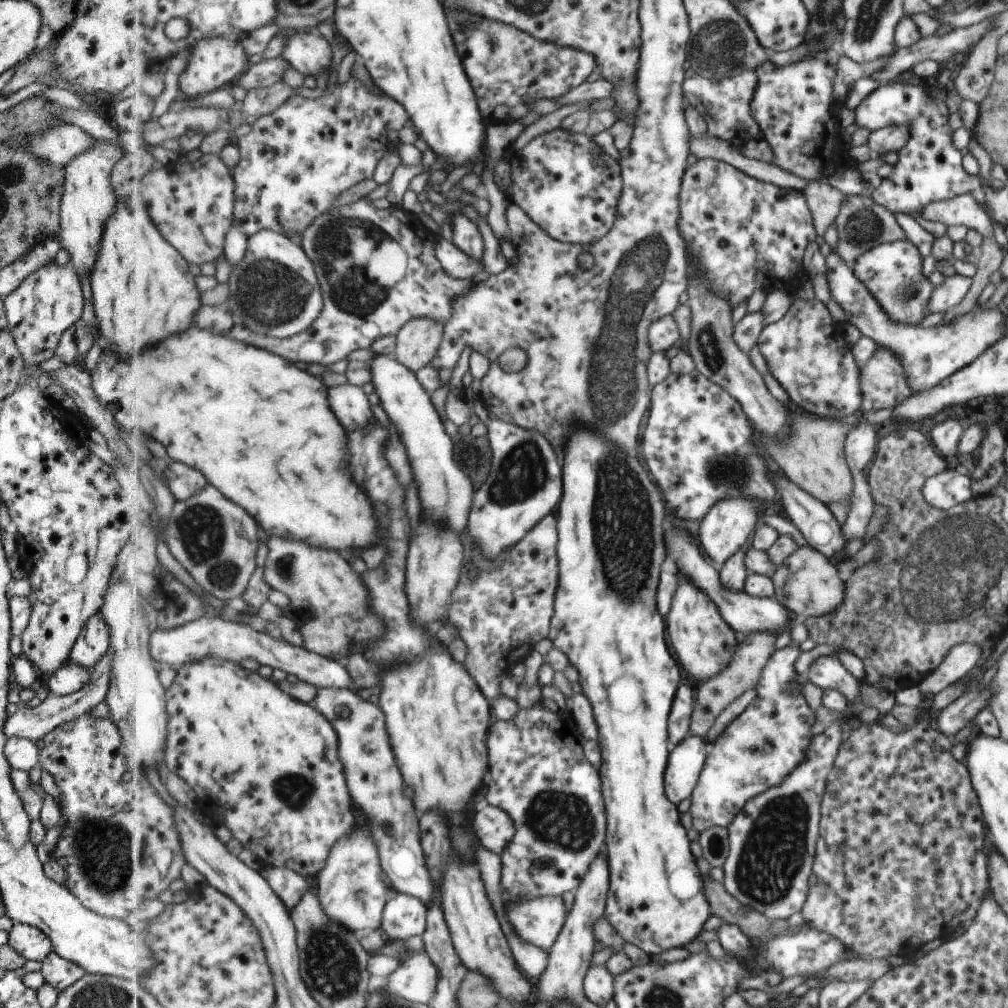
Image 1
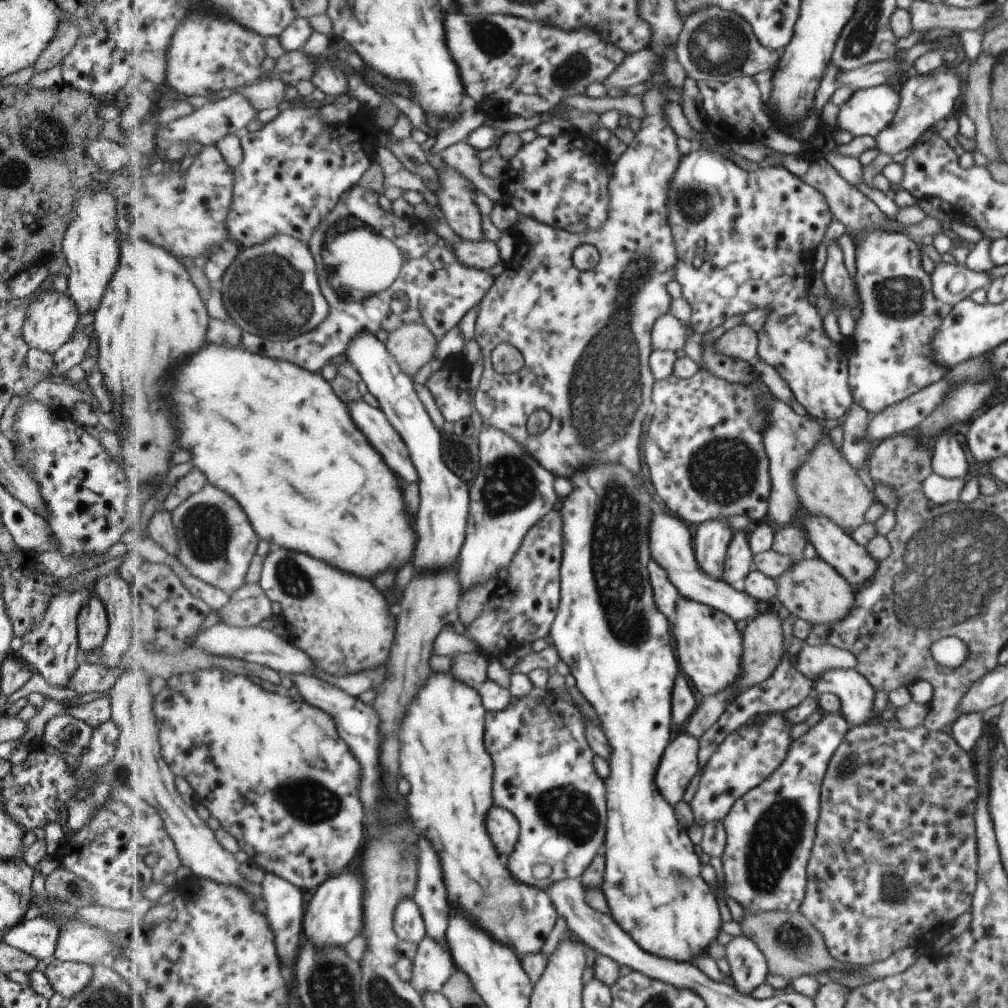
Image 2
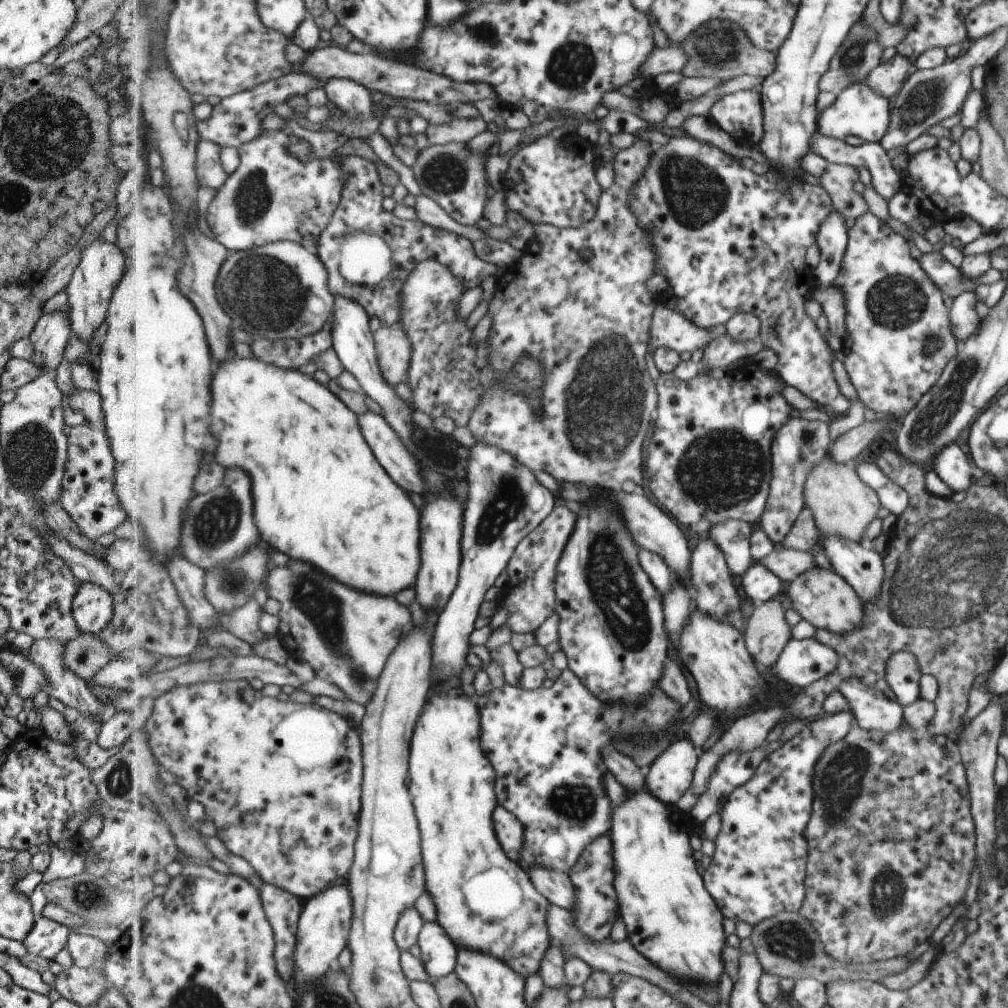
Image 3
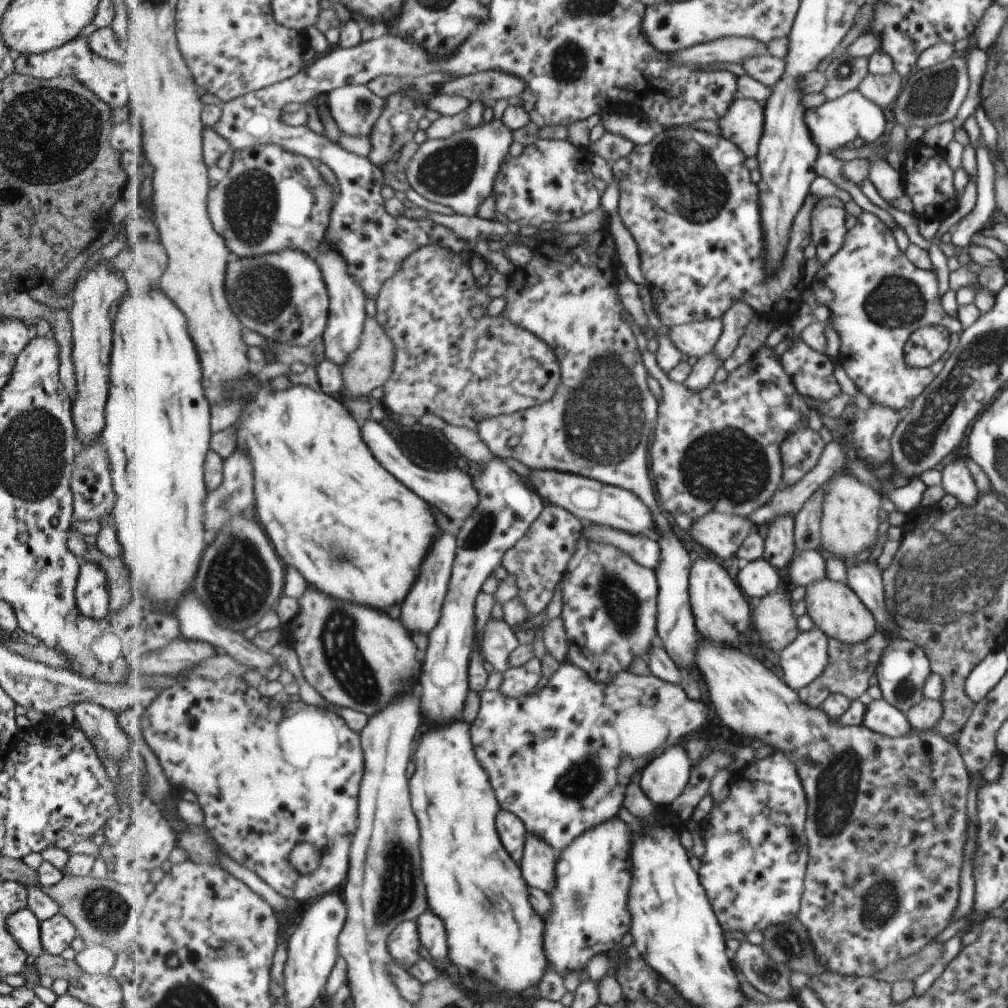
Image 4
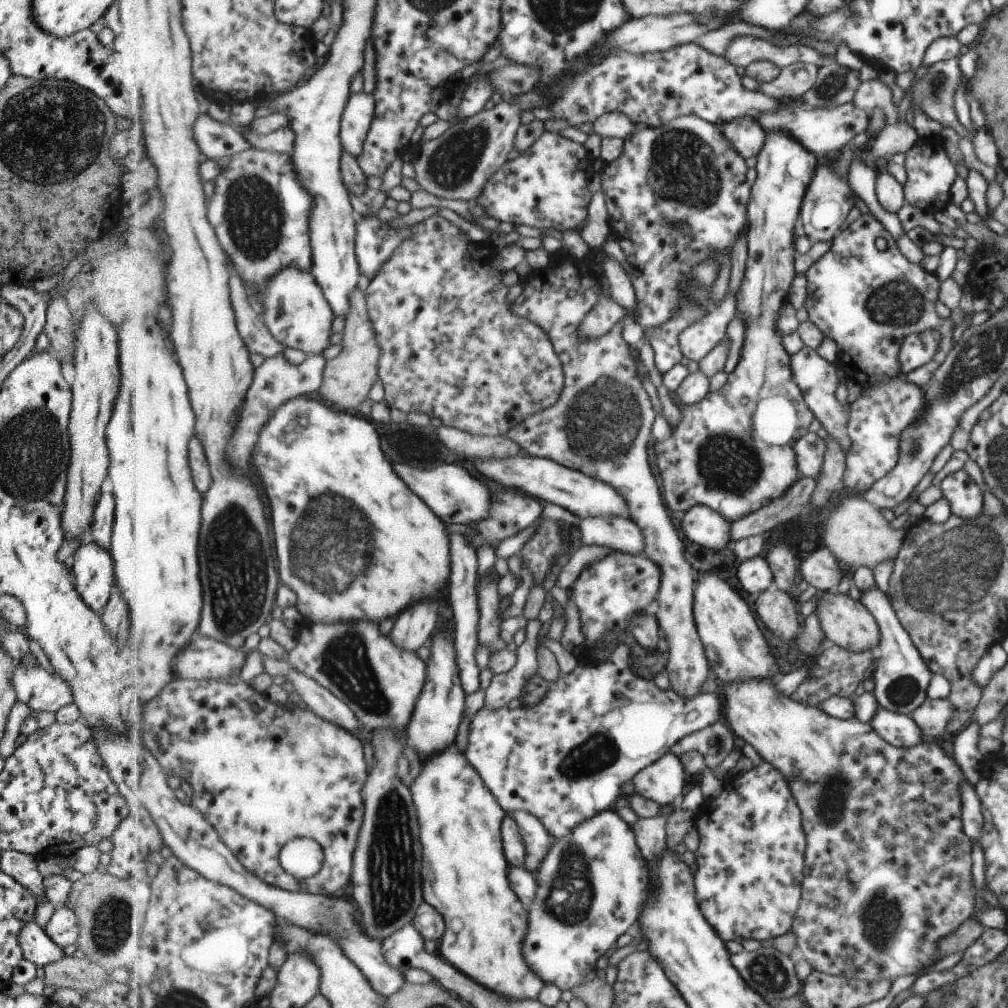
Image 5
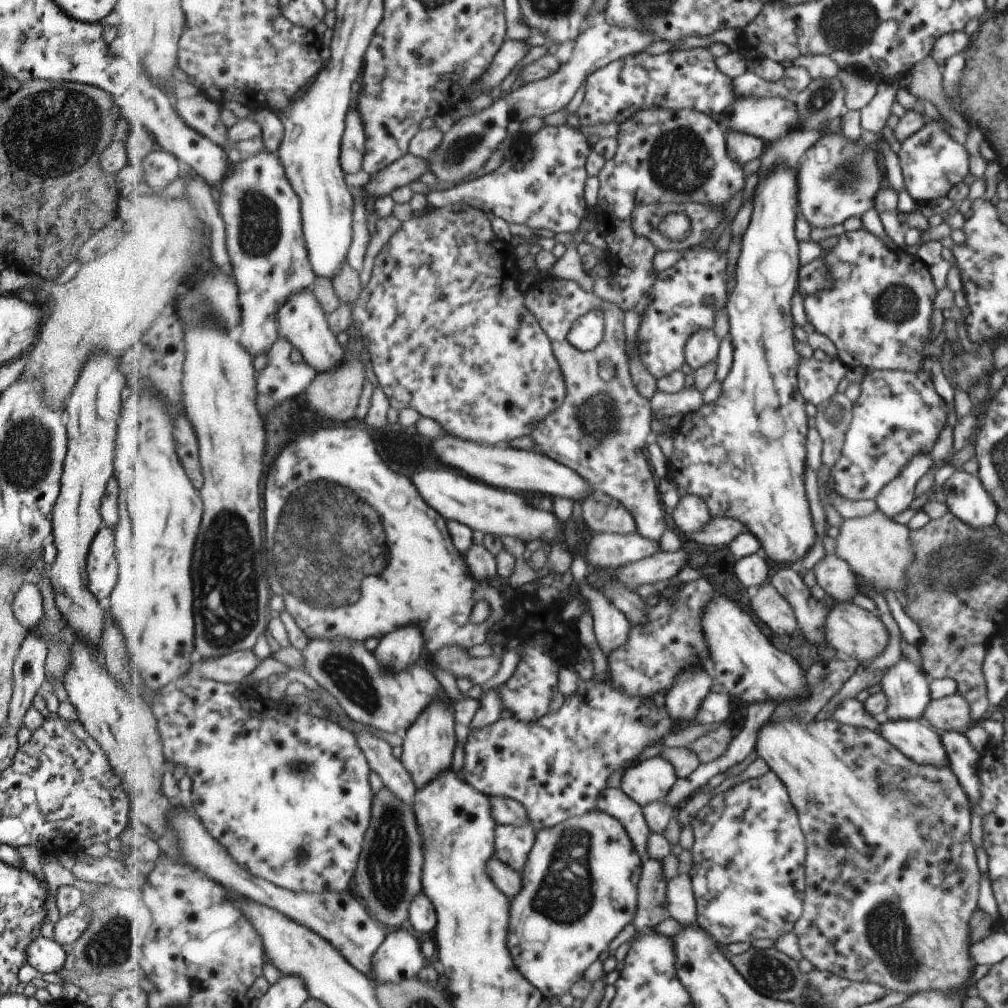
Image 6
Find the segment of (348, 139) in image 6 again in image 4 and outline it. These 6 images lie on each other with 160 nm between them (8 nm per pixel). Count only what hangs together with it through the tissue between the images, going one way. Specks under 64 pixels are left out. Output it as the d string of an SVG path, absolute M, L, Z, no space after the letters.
M347 85L336 88L327 94L328 106L332 118L337 121L339 128L345 135L367 136L372 133L375 123L383 114L386 100L373 94L366 85Z

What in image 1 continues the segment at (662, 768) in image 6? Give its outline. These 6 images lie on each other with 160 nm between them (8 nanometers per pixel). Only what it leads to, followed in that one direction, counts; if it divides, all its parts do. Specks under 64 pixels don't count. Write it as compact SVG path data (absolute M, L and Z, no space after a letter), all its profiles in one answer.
M691 735L672 747L666 768L666 791L676 805L694 794L698 786L710 744L703 737Z

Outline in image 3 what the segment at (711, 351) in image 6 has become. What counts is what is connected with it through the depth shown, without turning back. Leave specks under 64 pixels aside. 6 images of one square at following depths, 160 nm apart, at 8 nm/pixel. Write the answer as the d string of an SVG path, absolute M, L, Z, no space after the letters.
M656 303L650 338L653 348L667 347L680 352L705 350L708 344L726 333L726 326L703 328L675 309Z

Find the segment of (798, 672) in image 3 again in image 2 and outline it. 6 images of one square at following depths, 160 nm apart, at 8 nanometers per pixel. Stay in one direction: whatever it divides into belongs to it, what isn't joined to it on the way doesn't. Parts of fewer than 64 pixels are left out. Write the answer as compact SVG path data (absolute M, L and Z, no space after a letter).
M800 641L800 648L795 656L794 667L811 682L825 671L850 669L857 665L857 658L849 651L831 645L811 646Z

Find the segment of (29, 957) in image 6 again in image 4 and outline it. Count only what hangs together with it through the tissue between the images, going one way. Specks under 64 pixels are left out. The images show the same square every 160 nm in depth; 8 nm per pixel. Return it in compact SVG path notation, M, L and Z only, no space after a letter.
M19 909L10 914L5 919L5 926L26 955L38 957L45 953L40 943L39 921L29 909Z

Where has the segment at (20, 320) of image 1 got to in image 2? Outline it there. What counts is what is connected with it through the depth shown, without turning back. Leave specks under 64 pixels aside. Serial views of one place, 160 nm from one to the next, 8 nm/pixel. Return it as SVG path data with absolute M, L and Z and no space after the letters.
M49 289L28 305L21 334L28 347L52 355L73 333L79 318L66 293Z

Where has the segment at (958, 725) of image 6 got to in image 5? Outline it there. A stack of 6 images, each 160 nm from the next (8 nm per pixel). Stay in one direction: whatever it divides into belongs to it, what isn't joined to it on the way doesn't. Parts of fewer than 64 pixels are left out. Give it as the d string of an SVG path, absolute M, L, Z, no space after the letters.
M927 699L909 715L922 731L924 739L937 739L944 737L946 724L952 715L952 704L949 699Z

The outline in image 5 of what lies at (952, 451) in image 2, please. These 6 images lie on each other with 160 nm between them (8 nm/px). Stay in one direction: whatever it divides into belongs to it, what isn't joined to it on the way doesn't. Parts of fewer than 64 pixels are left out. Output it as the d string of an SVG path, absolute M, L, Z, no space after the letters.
M959 469L945 476L939 483L942 497L947 500L950 508L950 514L955 514L964 520L979 521L979 516L983 514L982 492L980 488L965 474L965 471Z

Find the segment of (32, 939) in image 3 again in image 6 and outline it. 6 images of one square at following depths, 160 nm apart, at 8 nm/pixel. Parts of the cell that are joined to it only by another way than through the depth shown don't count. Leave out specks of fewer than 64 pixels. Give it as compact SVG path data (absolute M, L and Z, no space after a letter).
M84 903L71 914L59 916L53 927L53 940L57 944L73 944L87 928L91 920L90 908Z

